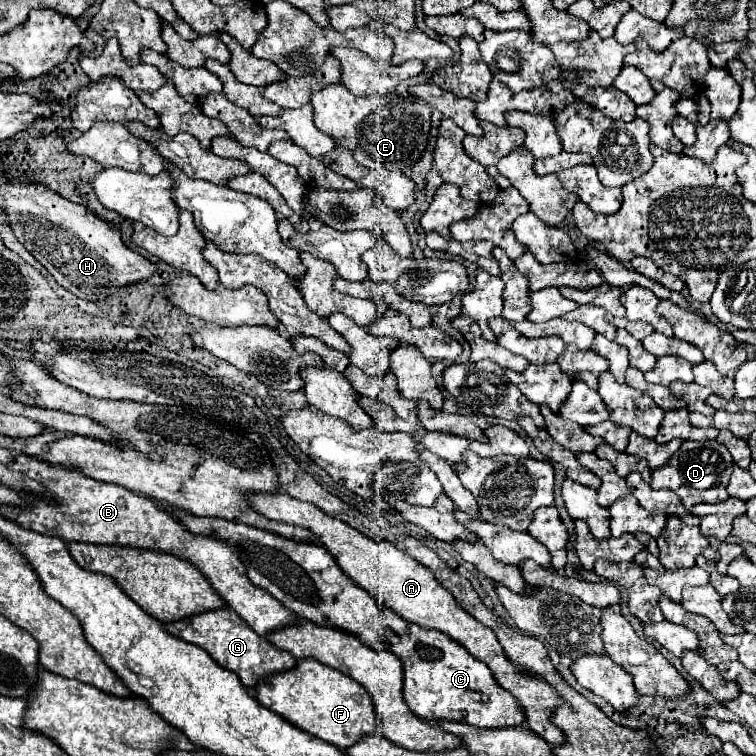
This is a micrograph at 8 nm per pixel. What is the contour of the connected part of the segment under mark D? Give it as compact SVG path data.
M700 440L700 442L684 442L682 448L668 460L668 464L652 470L652 488L668 488L674 490L680 498L684 508L692 508L696 504L718 504L728 500L728 480L732 474L732 456L726 446L716 440Z

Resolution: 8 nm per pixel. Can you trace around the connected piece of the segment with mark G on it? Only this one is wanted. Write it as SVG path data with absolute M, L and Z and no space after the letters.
M230 608L208 610L202 614L190 616L186 620L168 622L164 624L164 630L188 644L196 644L204 648L222 668L238 674L238 678L246 688L254 688L254 684L264 676L268 676L270 672L288 670L296 664L296 658L290 652L274 648L264 636L258 636L252 628L248 628L248 624L240 616L236 616L236 612L232 612Z

